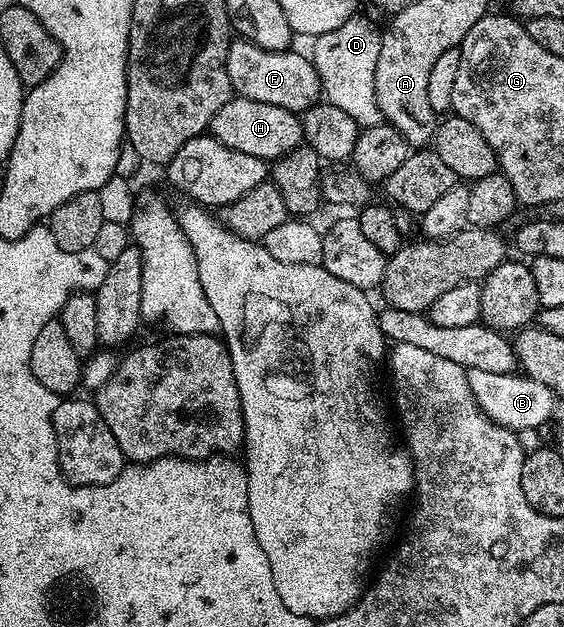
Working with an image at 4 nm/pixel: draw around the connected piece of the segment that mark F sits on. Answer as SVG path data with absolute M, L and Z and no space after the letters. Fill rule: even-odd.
M232 37L227 53L227 71L231 81L231 89L238 97L249 100L261 100L261 104L277 104L277 108L302 112L320 101L323 94L323 86L319 81L317 68L311 62L310 57L305 53L298 54L298 49L290 50L266 50L259 48L245 38Z

